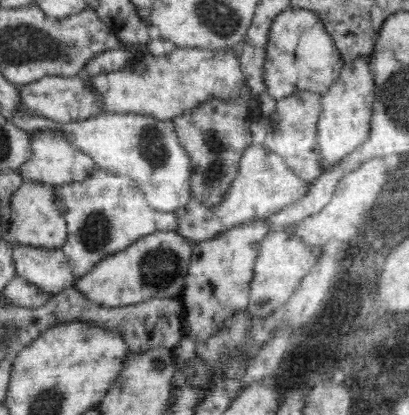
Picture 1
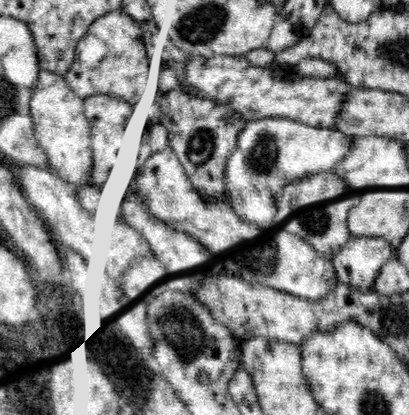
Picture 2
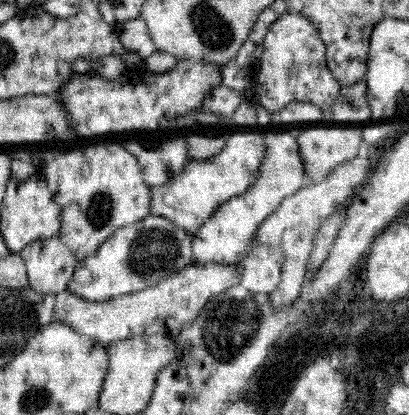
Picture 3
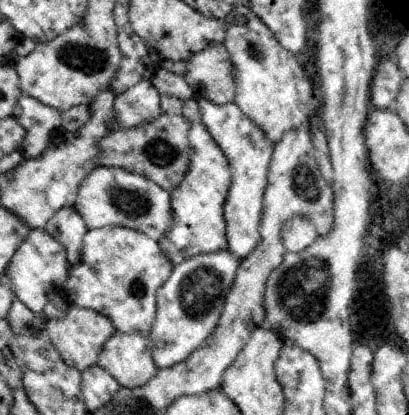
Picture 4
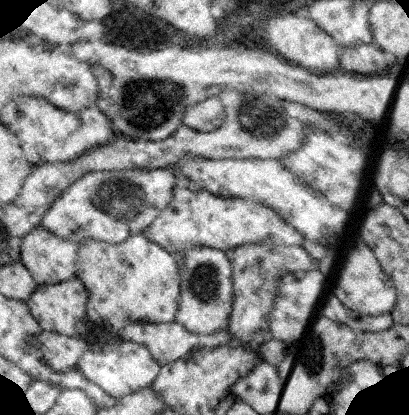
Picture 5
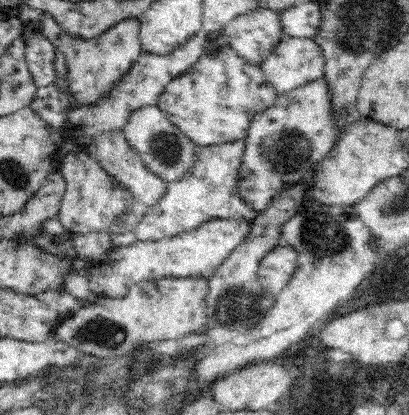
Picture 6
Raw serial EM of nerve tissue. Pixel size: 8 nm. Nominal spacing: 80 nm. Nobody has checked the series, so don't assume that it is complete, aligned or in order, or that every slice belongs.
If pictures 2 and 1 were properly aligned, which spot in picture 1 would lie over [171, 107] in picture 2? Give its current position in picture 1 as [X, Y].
[244, 101]

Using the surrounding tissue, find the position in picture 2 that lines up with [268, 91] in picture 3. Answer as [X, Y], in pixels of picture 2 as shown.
[139, 81]

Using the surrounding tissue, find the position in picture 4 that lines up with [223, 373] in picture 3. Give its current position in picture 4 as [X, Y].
[328, 328]

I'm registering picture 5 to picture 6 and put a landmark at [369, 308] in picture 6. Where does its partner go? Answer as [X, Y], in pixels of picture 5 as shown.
[163, 27]

